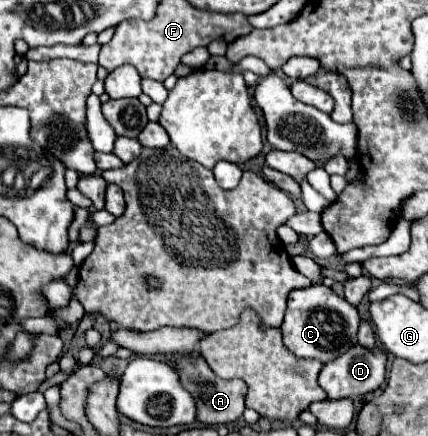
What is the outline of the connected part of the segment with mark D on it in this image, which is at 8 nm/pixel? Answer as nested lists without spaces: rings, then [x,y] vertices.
[[[360,344],[350,346],[348,354],[342,354],[342,358],[334,362],[326,362],[320,370],[320,386],[328,394],[328,398],[354,398],[354,396],[364,396],[368,392],[374,392],[382,382],[386,374],[386,360],[388,354],[386,350],[380,348],[380,352],[374,352],[370,348],[364,348]]]

